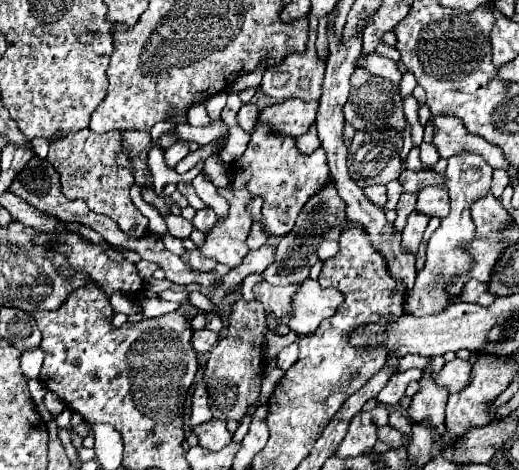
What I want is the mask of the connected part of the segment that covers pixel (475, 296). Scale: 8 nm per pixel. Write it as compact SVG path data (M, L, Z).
M467 281L465 289L461 291L461 301L469 301L469 303L479 303L479 305L489 305L489 301L493 301L495 297L487 293L487 285L481 281Z

